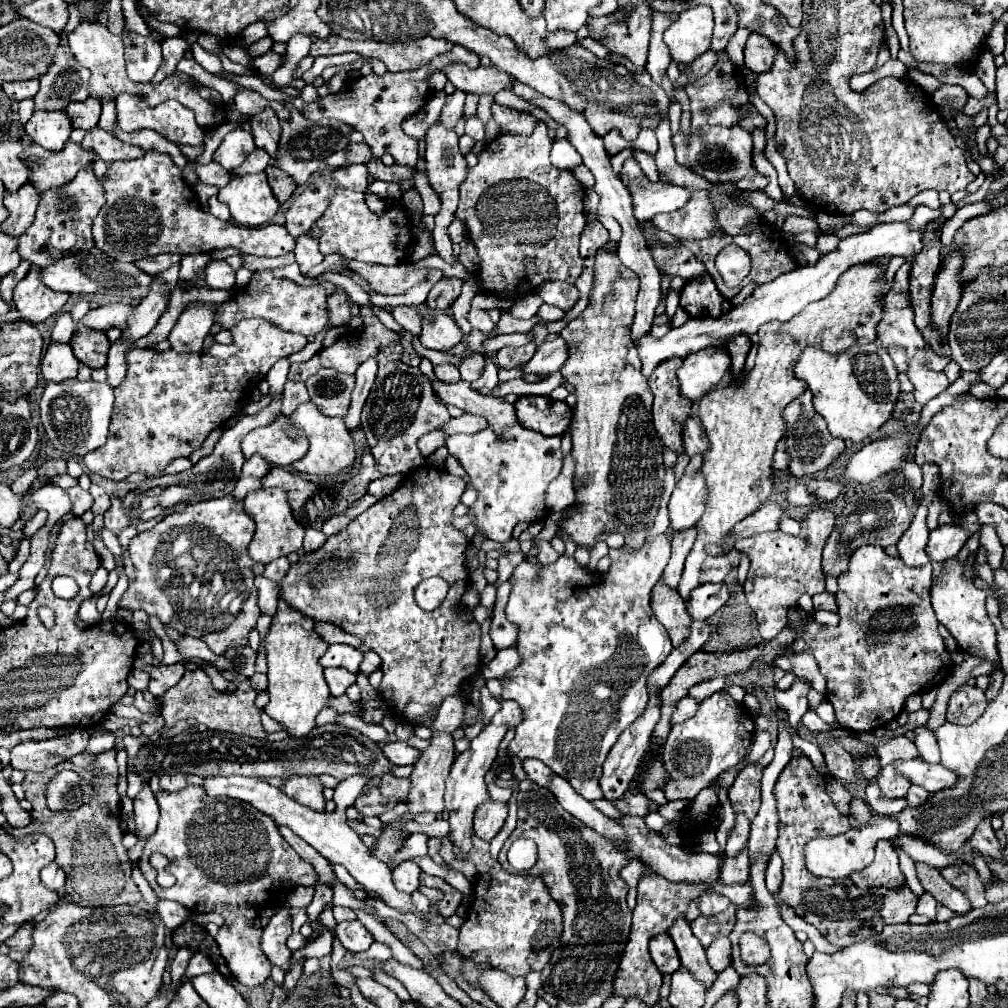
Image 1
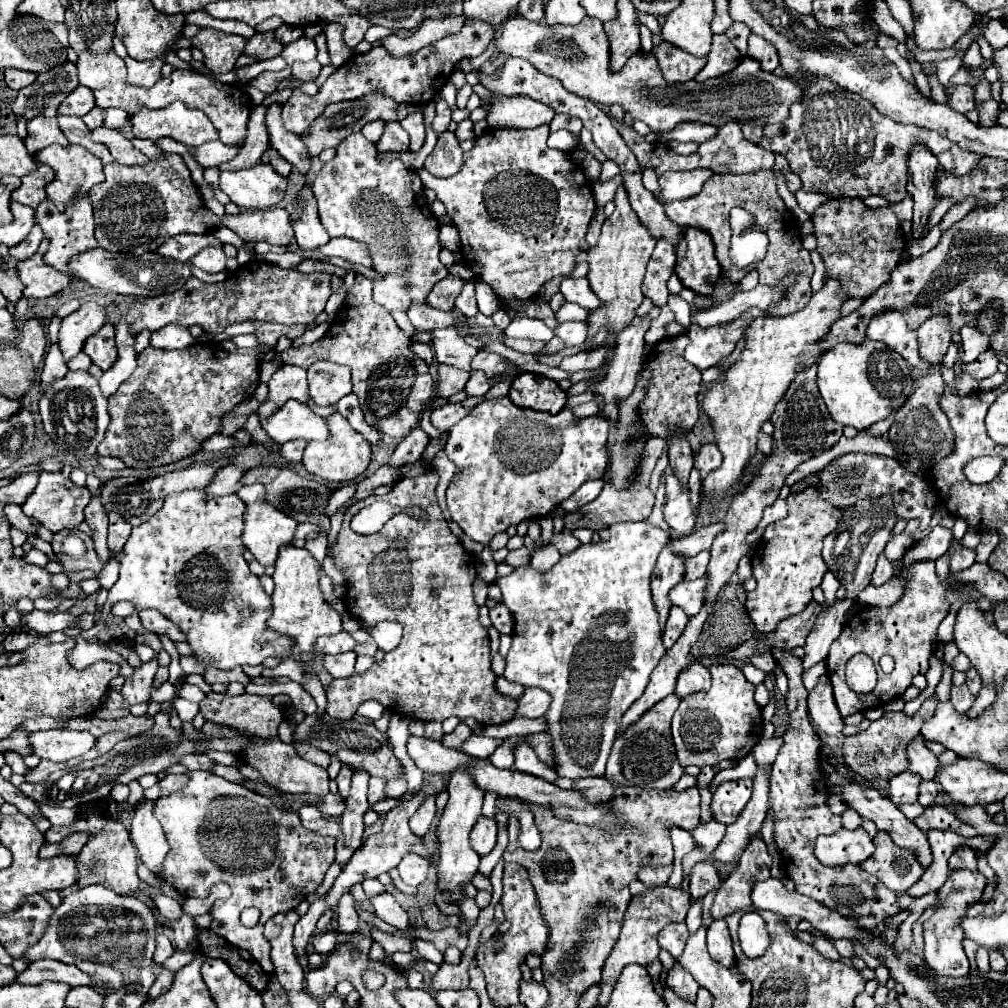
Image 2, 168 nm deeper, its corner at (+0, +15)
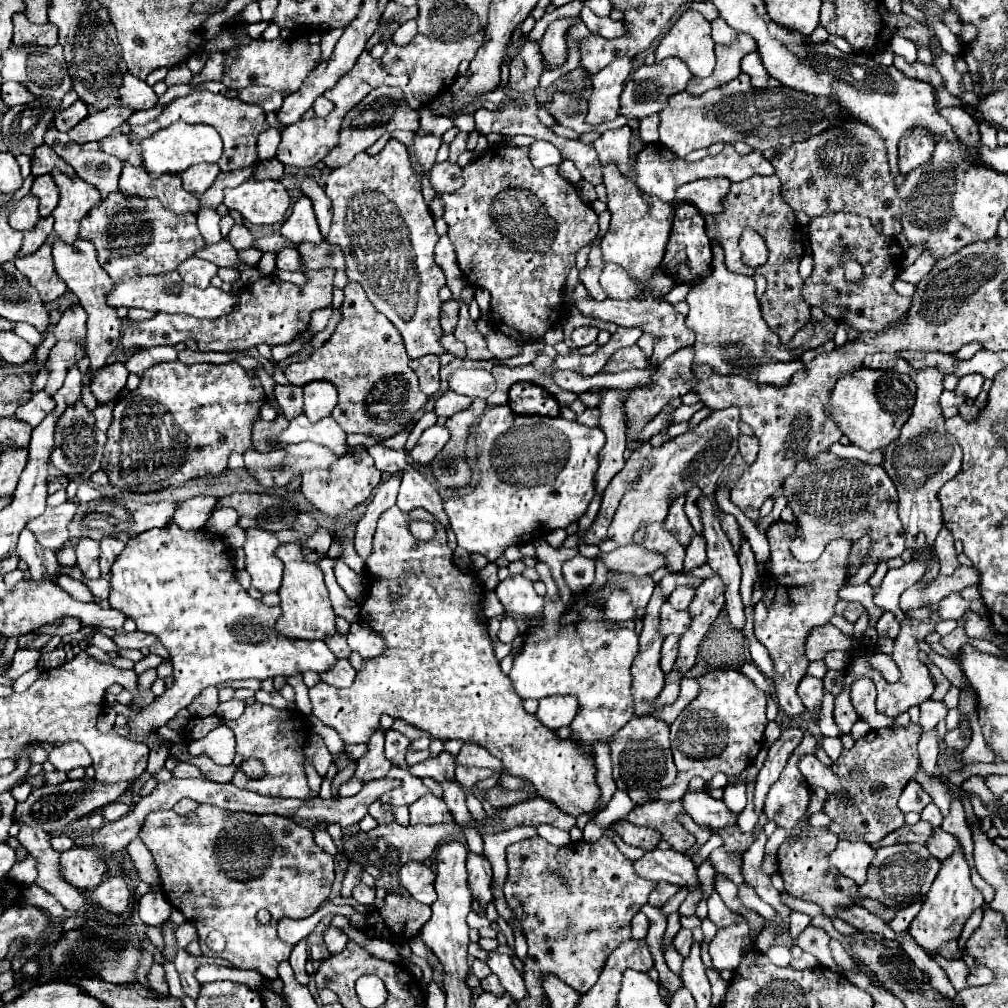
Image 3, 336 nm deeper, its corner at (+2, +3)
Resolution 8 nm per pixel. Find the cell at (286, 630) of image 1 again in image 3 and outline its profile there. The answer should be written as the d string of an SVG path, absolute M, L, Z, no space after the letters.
M284 543L276 549L276 557L284 561L284 579L278 589L282 599L282 615L276 621L276 631L290 639L304 639L304 641L324 641L326 637L336 633L334 625L334 609L328 599L328 589L324 585L324 575L318 565L304 563L302 545L300 543Z

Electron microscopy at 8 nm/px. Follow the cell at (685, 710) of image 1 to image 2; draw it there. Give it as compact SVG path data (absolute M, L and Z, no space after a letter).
M668 695L660 703L656 703L648 713L640 717L634 725L630 725L624 733L618 735L616 745L612 747L612 753L606 763L606 779L612 781L614 785L638 785L644 789L672 789L678 779L684 775L684 769L676 761L674 745L672 745L672 733L670 733L670 721L674 711L678 709L680 697L678 695Z

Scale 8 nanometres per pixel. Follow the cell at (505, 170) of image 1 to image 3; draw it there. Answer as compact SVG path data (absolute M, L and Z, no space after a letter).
M492 145L484 155L462 169L462 177L464 185L458 191L440 195L444 207L442 217L448 223L448 237L454 245L460 271L470 285L490 291L492 329L522 343L542 339L560 315L560 295L576 251L598 233L598 215L582 201L576 187L560 177L558 167L536 169L530 163L530 147Z

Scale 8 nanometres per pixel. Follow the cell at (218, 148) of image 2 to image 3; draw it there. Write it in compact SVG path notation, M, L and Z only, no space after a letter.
M198 163L182 173L182 185L190 193L204 193L220 173L220 167L216 163Z

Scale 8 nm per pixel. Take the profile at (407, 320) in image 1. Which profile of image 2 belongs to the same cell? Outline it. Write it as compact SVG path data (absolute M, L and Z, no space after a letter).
M412 303L408 309L408 317L418 331L432 331L454 325L454 315L448 311L438 311L428 307L426 303Z

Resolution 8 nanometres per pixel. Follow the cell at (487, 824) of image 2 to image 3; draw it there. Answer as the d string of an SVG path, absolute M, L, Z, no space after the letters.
M468 853L466 859L466 869L468 869L468 877L470 877L470 889L474 893L474 897L480 901L482 907L486 907L486 903L490 903L492 891L490 891L490 883L492 883L492 865L488 861L488 857L484 853Z

